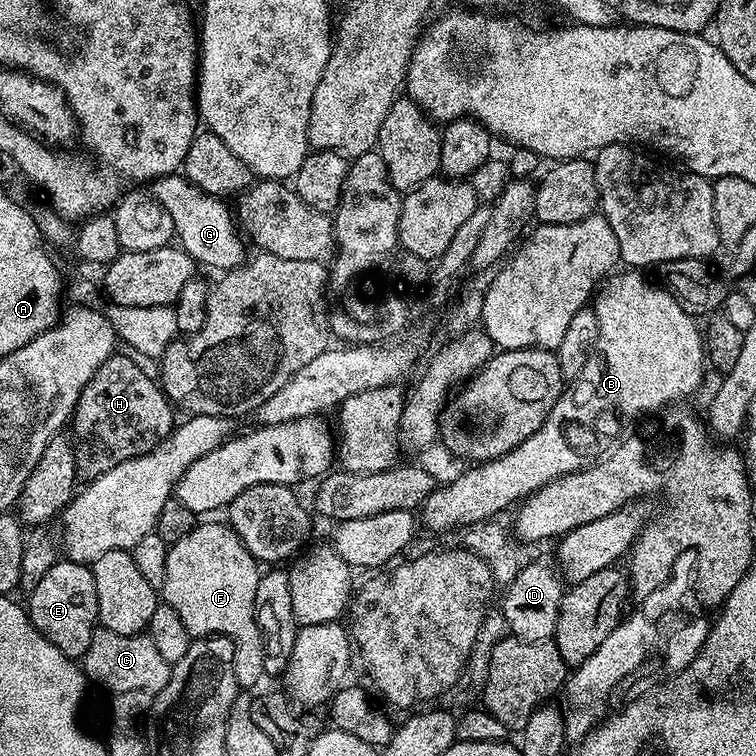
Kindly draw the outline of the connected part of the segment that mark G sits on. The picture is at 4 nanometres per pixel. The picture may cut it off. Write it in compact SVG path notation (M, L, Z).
M183 174L159 176L151 181L150 195L162 205L166 214L170 214L172 230L179 247L190 253L197 265L209 264L212 268L227 270L244 263L245 237L238 227L233 209L229 205L227 208L219 195L209 195Z

